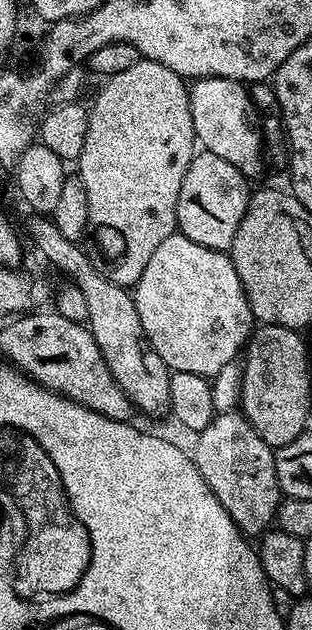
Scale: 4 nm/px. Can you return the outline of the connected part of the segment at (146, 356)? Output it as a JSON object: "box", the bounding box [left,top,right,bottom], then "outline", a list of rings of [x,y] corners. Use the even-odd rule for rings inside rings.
{"box":[30,215,171,416],"outline":[[[42,215],[32,218],[34,219],[30,223],[30,233],[37,249],[56,270],[63,271],[68,277],[66,279],[84,293],[87,306],[86,323],[92,337],[96,337],[96,345],[100,345],[100,353],[104,353],[104,361],[108,361],[108,369],[112,369],[112,377],[116,377],[116,385],[124,389],[135,412],[165,416],[170,409],[168,381],[171,370],[164,365],[156,349],[152,349],[144,333],[144,325],[140,325],[140,313],[136,313],[133,294],[102,274],[99,264],[95,260],[93,263],[78,248],[79,244],[75,240],[64,237],[64,233],[56,229],[51,218]]]}

